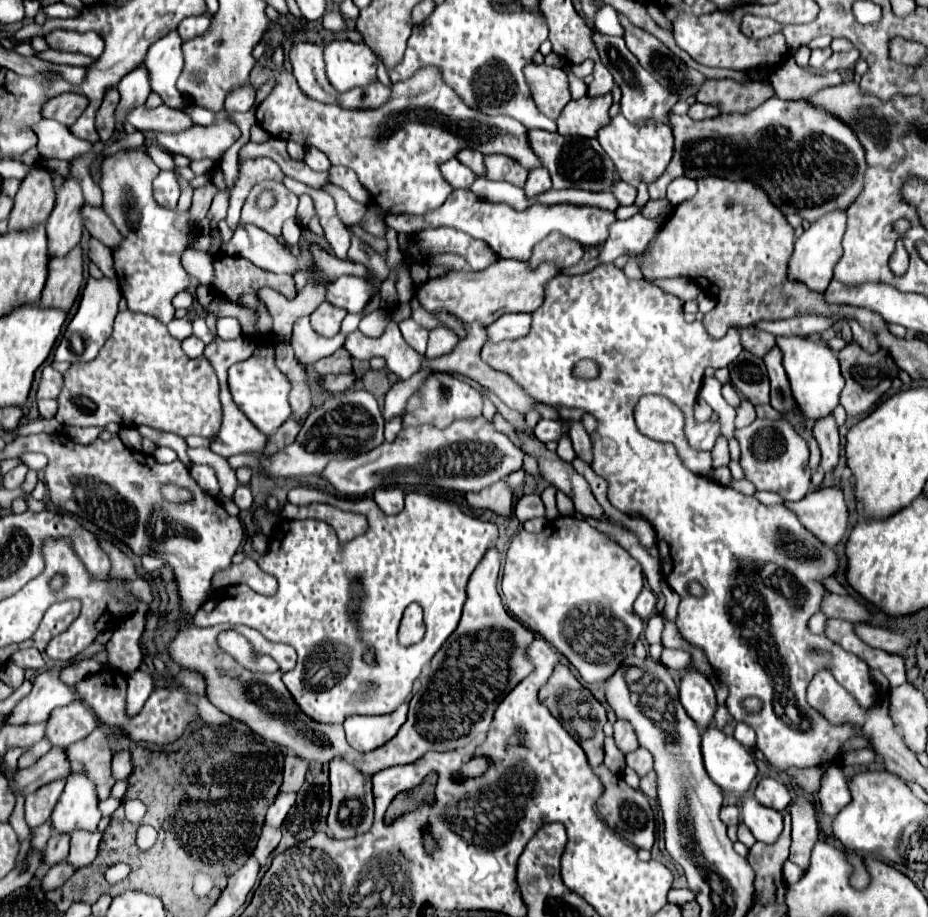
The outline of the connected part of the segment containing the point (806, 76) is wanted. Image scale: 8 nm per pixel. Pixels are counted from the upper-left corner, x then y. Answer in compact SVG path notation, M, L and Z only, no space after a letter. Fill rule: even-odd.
M788 58L788 62L784 62L784 66L780 66L780 70L774 70L768 78L772 82L776 96L782 100L802 100L810 92L844 82L840 72L812 74L812 72L800 68L794 62L794 58Z

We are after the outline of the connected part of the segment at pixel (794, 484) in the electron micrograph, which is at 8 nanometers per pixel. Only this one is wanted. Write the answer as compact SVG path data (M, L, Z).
M754 420L750 426L736 430L736 438L742 450L740 466L744 468L746 480L750 480L756 490L772 490L786 500L800 500L806 496L812 474L808 468L808 444L796 434L788 420Z

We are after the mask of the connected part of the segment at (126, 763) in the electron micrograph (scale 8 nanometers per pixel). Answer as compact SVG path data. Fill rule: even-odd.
M128 748L114 752L112 758L112 774L116 774L116 780L126 778L128 774L132 774L132 752Z

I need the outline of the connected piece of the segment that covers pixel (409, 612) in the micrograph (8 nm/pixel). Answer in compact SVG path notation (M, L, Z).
M410 604L402 616L398 640L402 646L412 646L424 638L424 632L426 632L426 626L422 620L422 608L420 604Z

